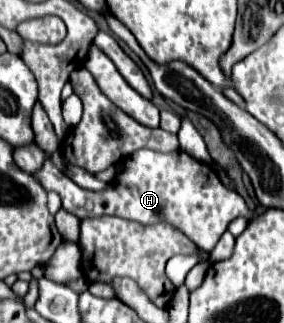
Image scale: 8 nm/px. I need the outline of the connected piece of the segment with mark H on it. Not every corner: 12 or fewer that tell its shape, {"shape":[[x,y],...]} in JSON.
{"shape":[[139,149],[113,185],[81,189],[35,173],[79,219],[165,221],[207,253],[243,197],[185,151]]}

